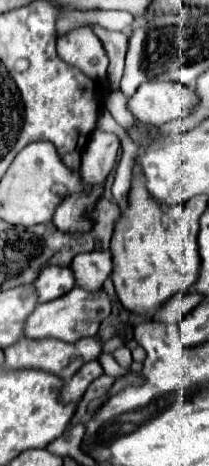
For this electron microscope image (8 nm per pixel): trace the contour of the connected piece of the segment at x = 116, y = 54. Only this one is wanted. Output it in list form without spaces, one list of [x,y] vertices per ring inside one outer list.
[[[93,27],[93,31],[97,33],[97,37],[101,39],[107,57],[109,57],[109,69],[107,75],[109,79],[117,85],[115,91],[119,91],[119,81],[123,75],[123,65],[125,65],[125,53],[127,53],[127,35],[119,33],[119,31],[105,31],[101,27]]]

